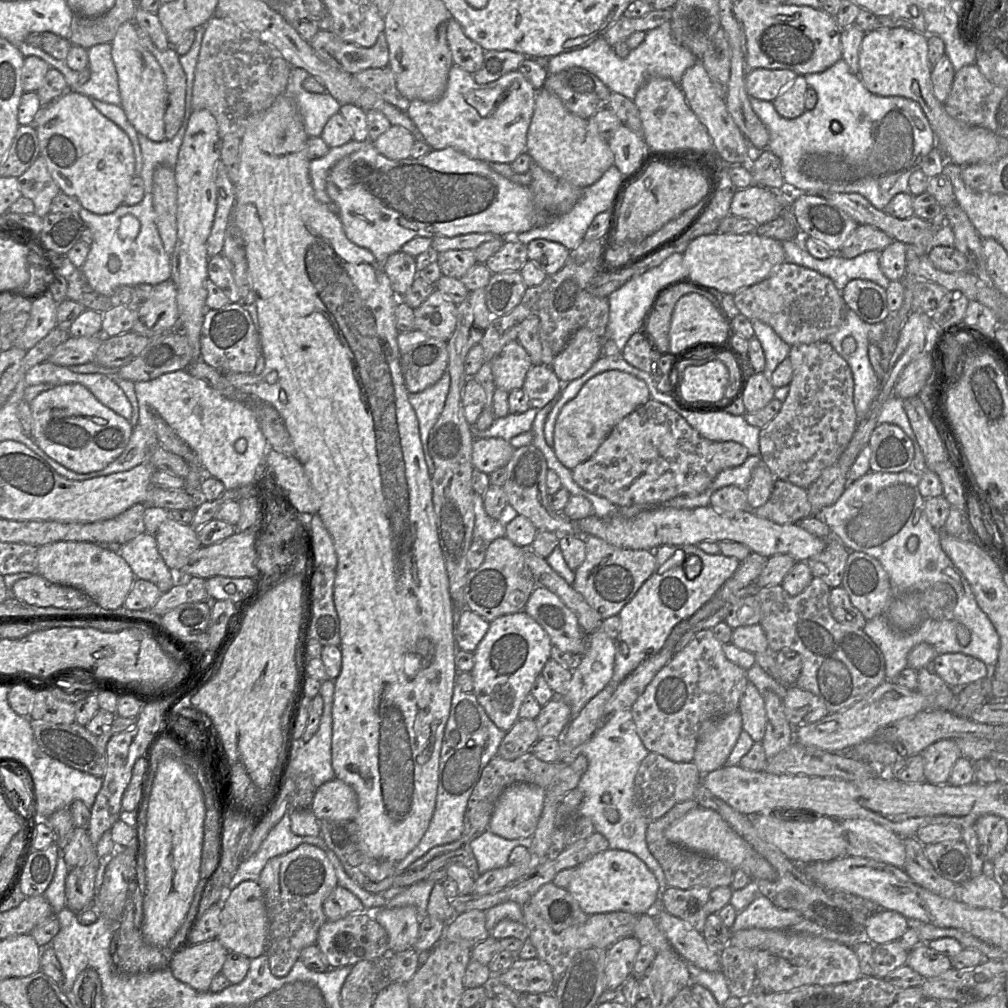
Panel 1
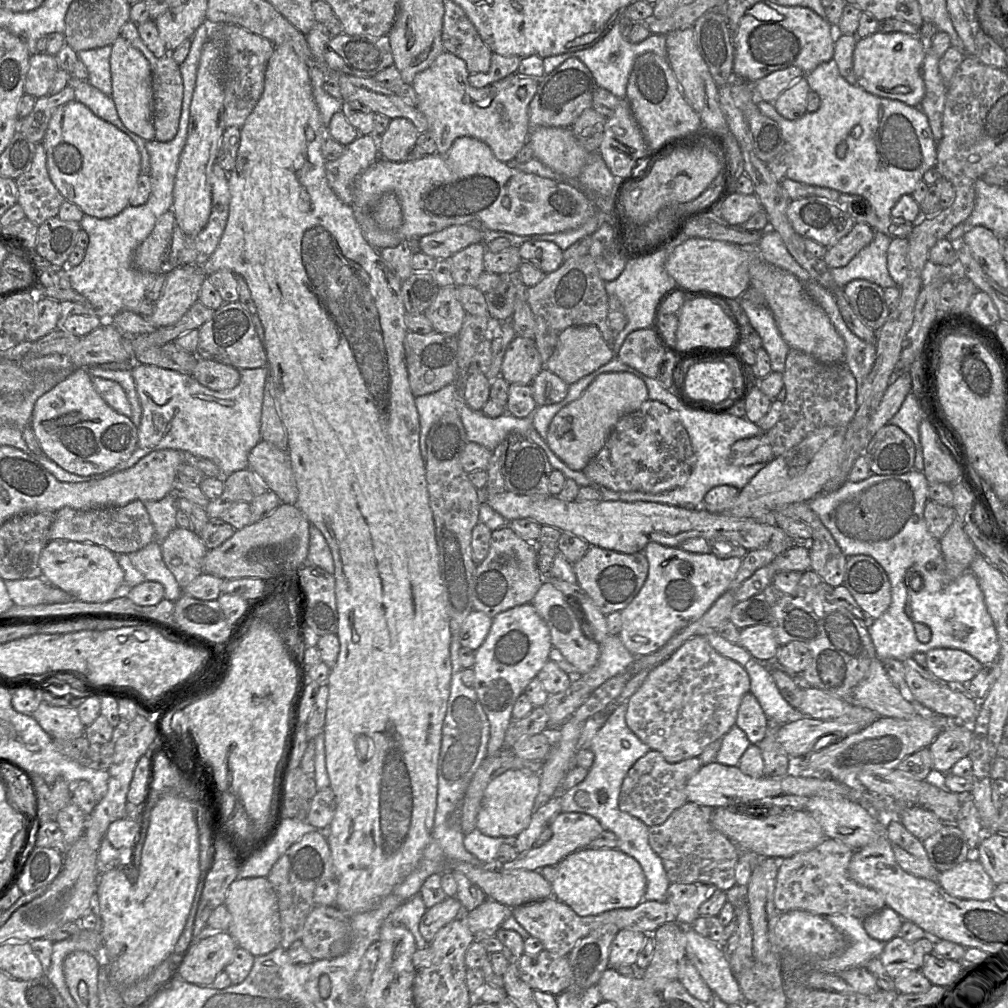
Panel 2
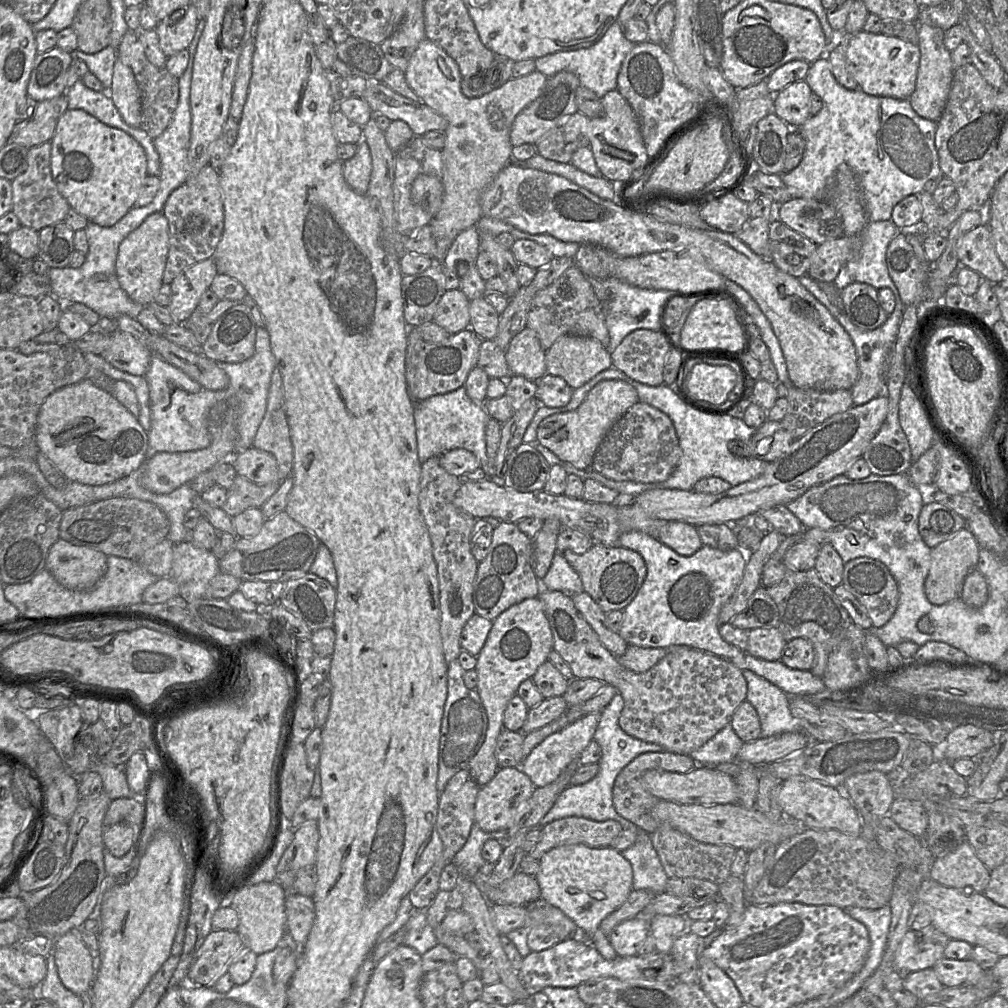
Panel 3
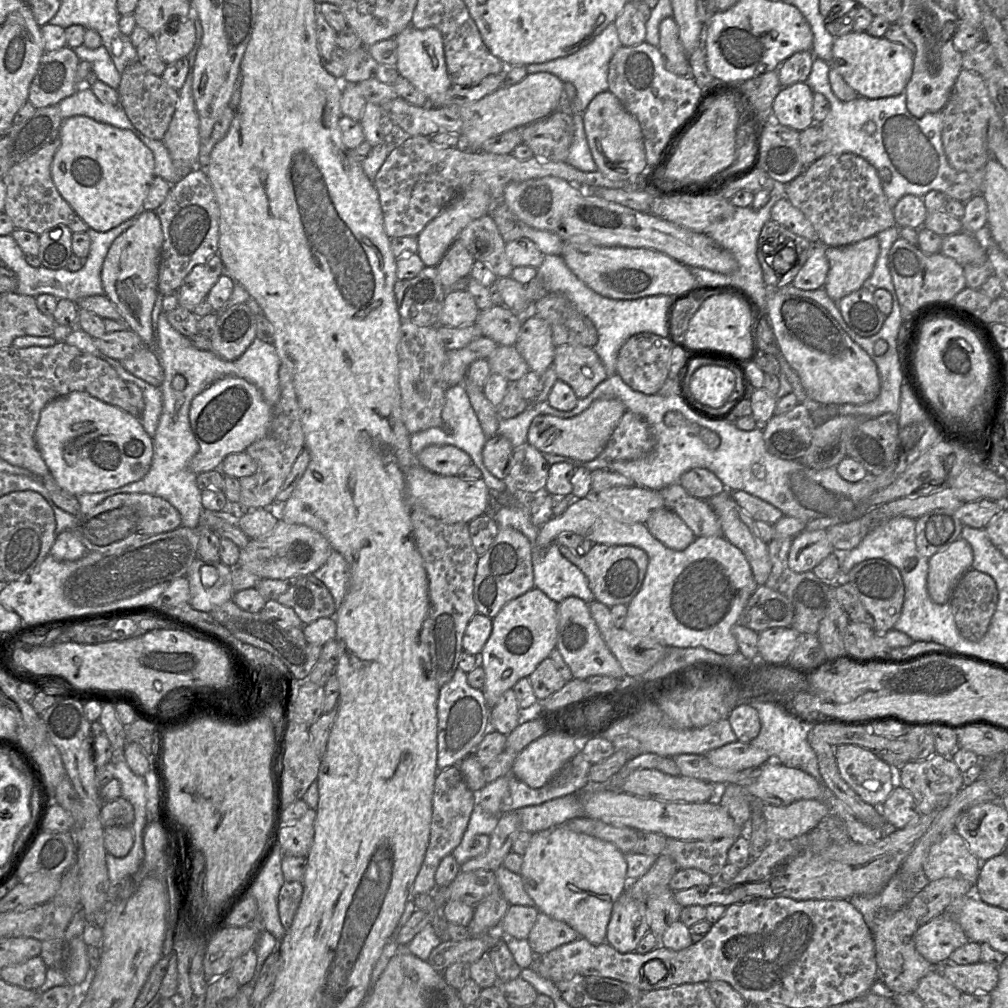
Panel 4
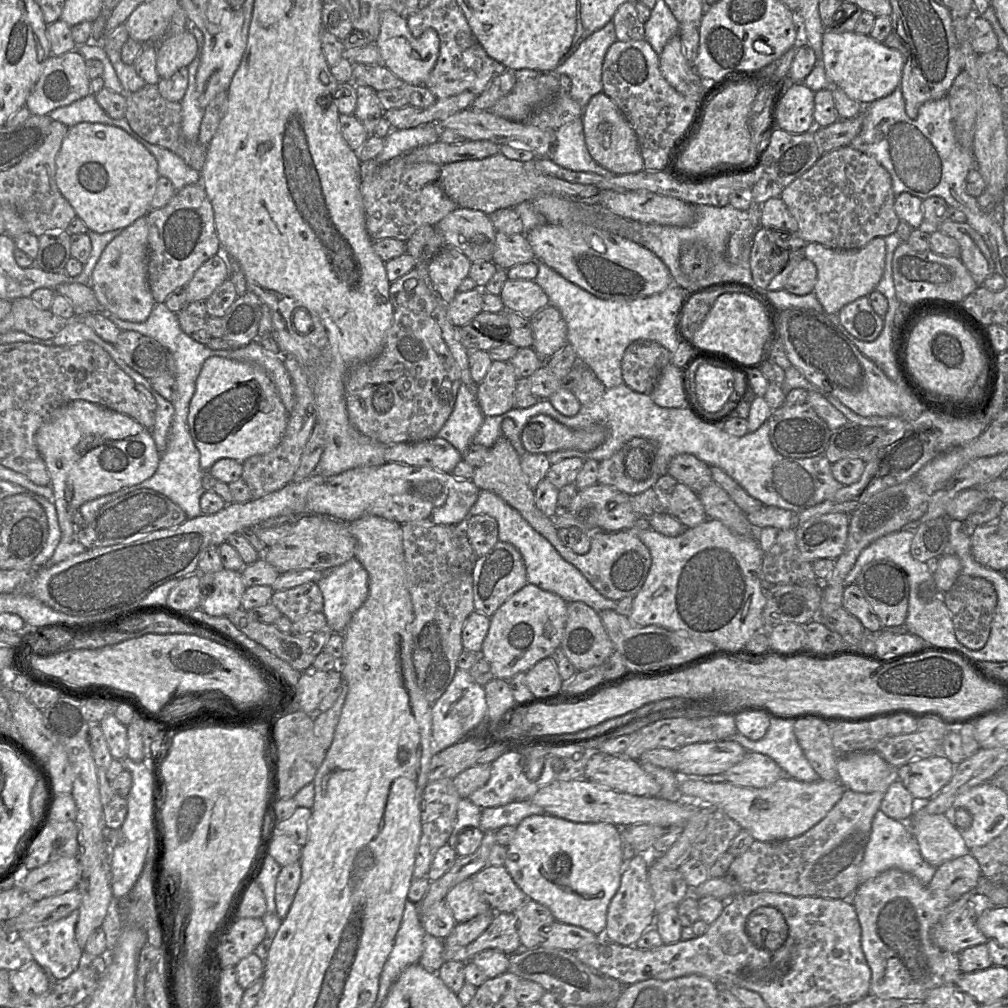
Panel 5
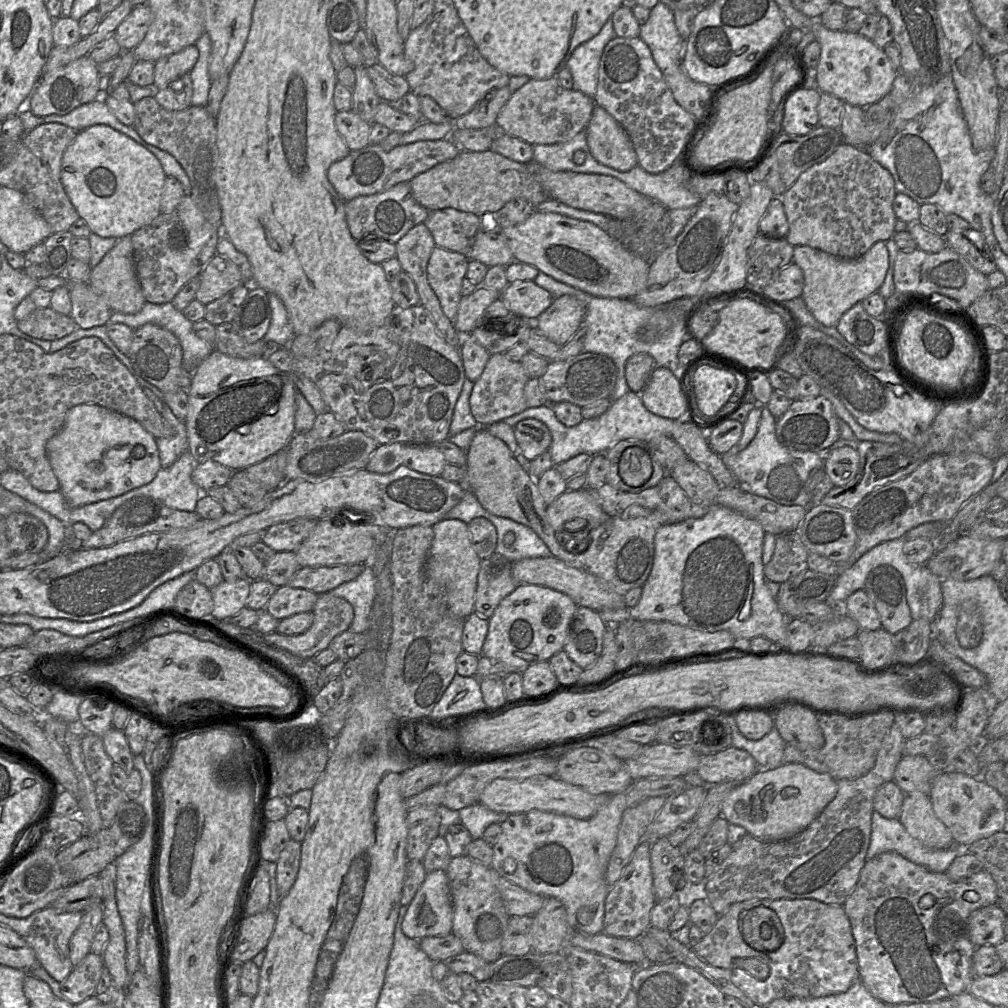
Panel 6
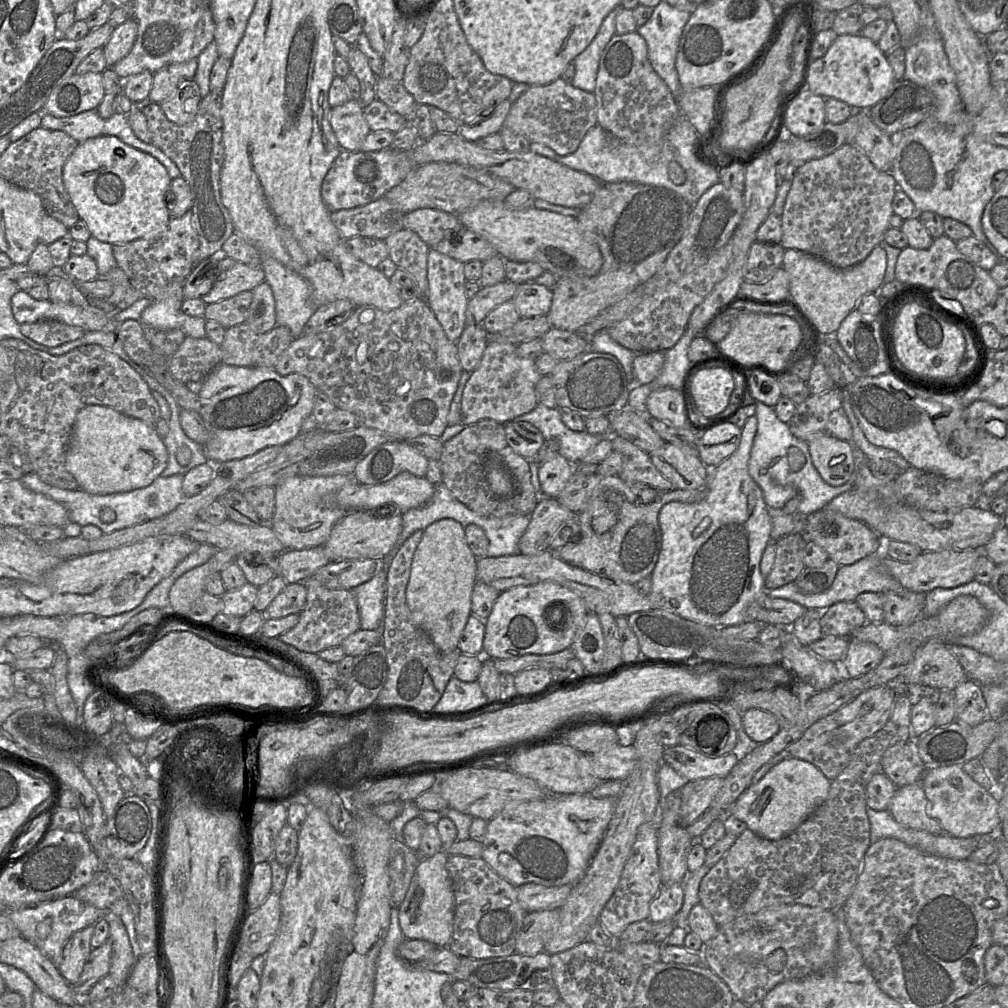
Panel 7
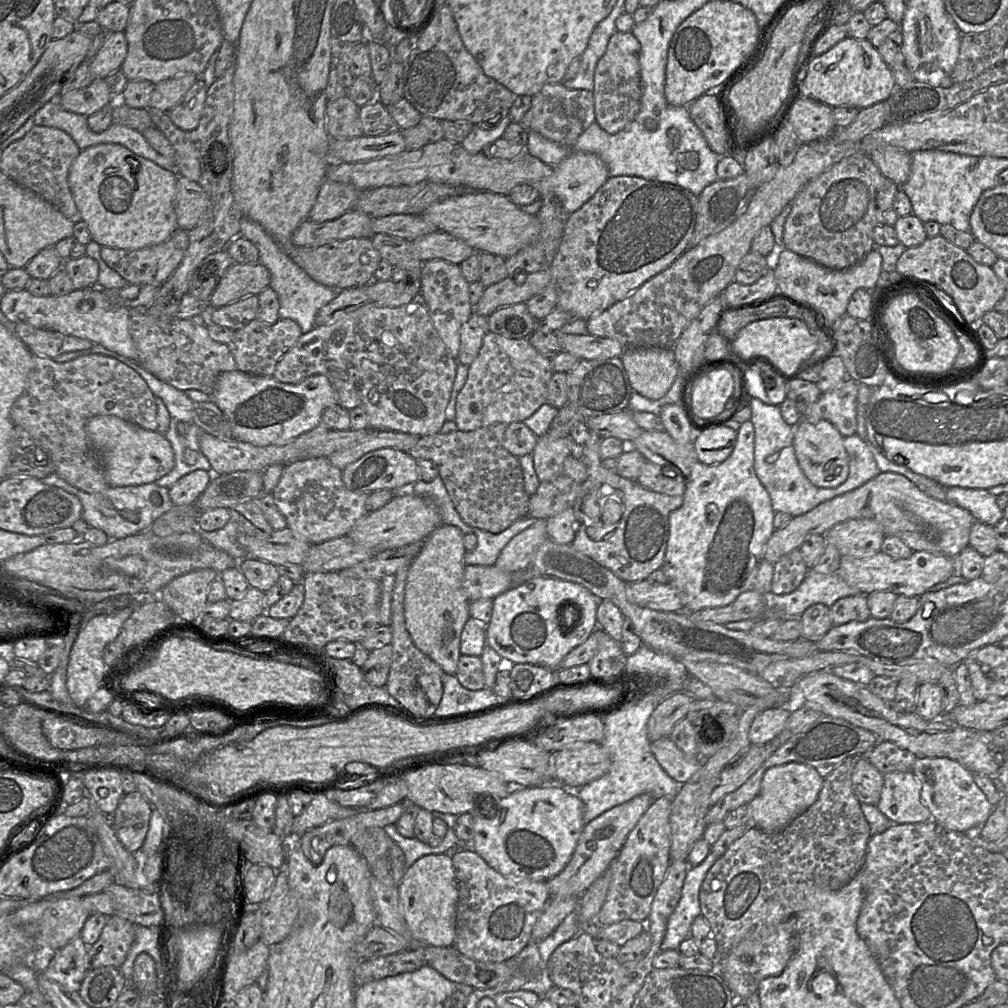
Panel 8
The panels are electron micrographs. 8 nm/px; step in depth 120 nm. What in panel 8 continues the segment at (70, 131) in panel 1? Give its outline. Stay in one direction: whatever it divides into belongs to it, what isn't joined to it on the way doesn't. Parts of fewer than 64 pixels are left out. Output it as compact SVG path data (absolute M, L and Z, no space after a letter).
M99 144L81 150L73 162L68 184L91 239L101 246L138 250L167 241L178 229L175 212L178 174L165 170L119 144Z

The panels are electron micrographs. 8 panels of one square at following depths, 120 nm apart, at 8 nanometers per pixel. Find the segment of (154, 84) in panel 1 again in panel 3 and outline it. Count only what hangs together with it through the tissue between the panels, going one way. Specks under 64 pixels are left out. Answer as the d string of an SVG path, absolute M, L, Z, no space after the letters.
M117 58L111 89L106 89L127 124L141 126L141 93L132 69Z

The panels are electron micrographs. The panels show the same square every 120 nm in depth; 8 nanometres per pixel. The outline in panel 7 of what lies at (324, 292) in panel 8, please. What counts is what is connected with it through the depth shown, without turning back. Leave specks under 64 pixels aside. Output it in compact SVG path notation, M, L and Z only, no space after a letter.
M262 255L261 267L265 281L273 292L276 326L289 328L294 339L299 338L305 324L317 309L312 304L312 286L306 279L270 256Z

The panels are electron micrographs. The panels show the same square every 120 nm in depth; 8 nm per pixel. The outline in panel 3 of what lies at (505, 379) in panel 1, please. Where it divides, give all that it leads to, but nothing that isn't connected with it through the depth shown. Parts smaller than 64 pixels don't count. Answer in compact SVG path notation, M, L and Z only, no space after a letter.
M528 327L511 340L505 357L511 375L537 382L547 373L546 351L543 350L537 333Z

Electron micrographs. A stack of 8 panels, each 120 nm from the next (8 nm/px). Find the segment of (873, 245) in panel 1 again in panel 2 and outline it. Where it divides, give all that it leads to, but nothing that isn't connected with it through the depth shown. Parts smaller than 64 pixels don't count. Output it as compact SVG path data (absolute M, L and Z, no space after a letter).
M856 223L835 245L828 247L823 261L828 268L846 266L874 238L875 231L866 223Z

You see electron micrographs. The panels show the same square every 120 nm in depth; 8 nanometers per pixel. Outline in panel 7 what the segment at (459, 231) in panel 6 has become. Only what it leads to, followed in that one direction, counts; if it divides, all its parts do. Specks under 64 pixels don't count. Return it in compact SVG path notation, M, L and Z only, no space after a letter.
M421 208L405 213L403 228L415 232L430 248L463 228L458 215Z

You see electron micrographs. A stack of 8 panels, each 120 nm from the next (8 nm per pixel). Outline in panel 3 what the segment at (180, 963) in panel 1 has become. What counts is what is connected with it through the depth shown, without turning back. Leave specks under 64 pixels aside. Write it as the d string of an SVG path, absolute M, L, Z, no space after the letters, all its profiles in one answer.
M212 931L198 950L197 959L189 967L188 983L213 987L247 949L237 931Z

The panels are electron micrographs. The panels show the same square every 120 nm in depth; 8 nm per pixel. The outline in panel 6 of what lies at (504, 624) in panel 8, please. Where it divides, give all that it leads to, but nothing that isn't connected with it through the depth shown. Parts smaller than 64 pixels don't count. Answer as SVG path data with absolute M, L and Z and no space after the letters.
M518 584L504 597L488 619L482 655L498 660L521 673L532 663L548 661L563 650L577 605L566 594L546 586Z

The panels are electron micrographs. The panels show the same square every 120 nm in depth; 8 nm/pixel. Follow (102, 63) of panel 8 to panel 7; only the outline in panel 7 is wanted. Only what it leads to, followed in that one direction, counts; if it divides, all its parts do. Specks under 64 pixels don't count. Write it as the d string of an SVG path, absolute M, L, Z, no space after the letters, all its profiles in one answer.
M133 18L128 19L113 30L109 40L103 46L108 68L112 68L130 52L134 45L137 31L138 25Z

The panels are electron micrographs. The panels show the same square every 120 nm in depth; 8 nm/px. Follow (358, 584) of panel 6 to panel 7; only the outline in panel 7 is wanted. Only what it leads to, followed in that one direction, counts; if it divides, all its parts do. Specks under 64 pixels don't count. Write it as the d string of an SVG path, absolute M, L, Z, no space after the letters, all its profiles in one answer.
M382 569L370 580L351 589L358 607L361 629L381 629L387 576Z

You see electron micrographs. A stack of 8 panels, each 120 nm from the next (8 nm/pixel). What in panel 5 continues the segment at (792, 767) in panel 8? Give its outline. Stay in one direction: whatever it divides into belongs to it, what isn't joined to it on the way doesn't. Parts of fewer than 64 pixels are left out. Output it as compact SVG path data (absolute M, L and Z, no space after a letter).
M788 776L766 788L741 787L728 782L707 783L693 777L680 777L679 781L682 797L723 811L760 842L782 841L803 835L826 817L844 790L838 781L820 779L808 783Z

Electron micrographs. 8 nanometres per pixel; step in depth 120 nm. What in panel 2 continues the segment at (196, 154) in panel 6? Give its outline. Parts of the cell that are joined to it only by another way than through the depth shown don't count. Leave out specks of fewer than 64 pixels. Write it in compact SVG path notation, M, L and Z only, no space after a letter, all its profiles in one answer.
M131 20L124 24L120 36L137 48L150 64L154 92L155 140L161 142L171 141L178 133L183 106L184 85L180 65L172 58L170 53L172 51L167 51L163 57L156 57L142 41L138 32L138 25Z

